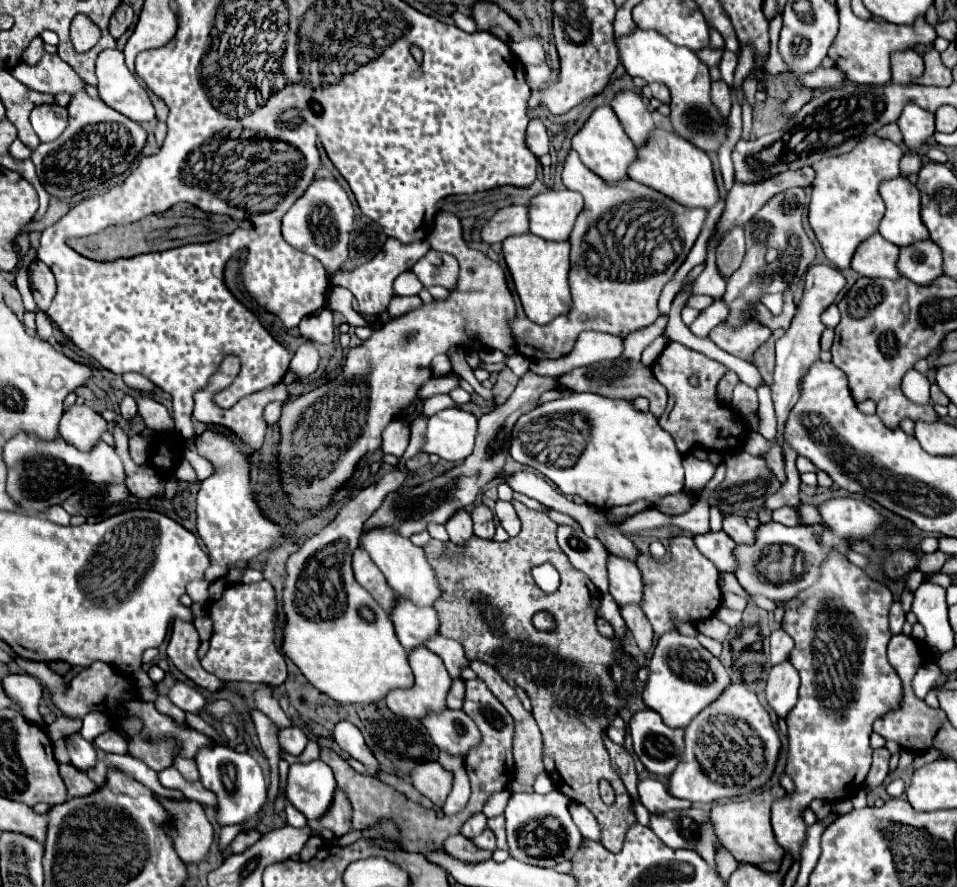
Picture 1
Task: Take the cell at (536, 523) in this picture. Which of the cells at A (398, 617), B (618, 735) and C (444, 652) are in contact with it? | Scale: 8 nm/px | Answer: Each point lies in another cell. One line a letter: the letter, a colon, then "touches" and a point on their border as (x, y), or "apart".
A: touches (437, 618)
B: touches (610, 723)
C: touches (458, 642)

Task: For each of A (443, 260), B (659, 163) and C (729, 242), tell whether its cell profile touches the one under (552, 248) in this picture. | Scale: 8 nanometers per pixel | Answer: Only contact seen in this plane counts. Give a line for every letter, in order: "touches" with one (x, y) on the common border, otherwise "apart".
A: apart
B: apart
C: apart

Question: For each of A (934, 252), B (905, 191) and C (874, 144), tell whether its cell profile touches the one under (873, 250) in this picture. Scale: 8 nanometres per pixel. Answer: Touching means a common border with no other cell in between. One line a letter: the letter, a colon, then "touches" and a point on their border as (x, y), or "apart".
A: touches (895, 261)
B: touches (887, 239)
C: touches (859, 244)

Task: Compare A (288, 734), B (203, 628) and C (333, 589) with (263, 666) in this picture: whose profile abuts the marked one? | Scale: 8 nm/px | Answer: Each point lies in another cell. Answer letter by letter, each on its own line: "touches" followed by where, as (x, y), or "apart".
A: apart
B: touches (213, 624)
C: touches (282, 651)

